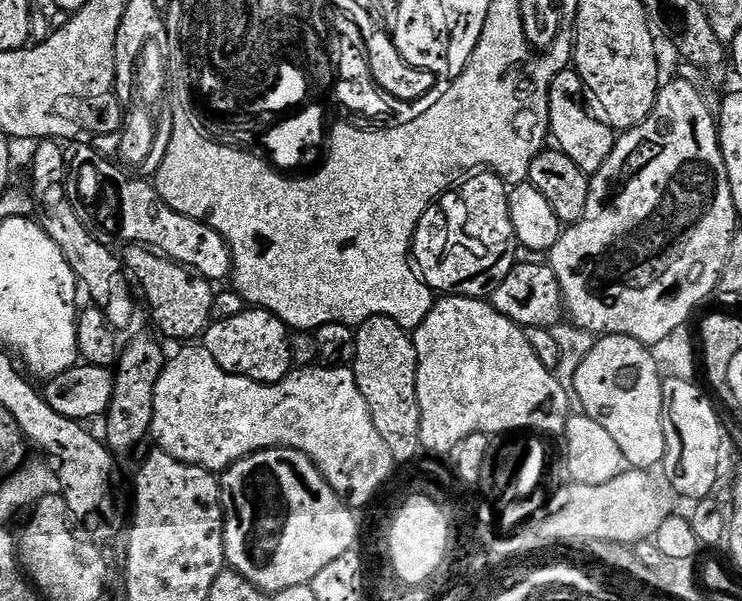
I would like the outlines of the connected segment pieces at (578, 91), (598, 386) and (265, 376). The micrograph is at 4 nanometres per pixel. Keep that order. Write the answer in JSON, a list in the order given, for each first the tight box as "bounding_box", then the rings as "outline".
[{"bounding_box":[548,71,618,174],"outline":[[[557,71],[556,75],[552,77],[552,85],[548,87],[548,109],[550,110],[548,127],[555,147],[564,152],[566,158],[570,158],[570,162],[574,162],[574,166],[591,174],[600,169],[602,162],[606,162],[606,158],[610,158],[618,136],[607,122],[600,118],[595,120],[584,109],[584,104],[580,101],[583,96],[586,96],[586,89],[582,78],[576,71]]]},{"bounding_box":[574,336,666,469],"outline":[[[601,336],[594,350],[578,366],[574,396],[580,399],[583,415],[594,418],[602,430],[618,442],[629,469],[659,469],[666,454],[662,430],[662,386],[664,380],[654,364],[649,345],[629,336]]]},{"bounding_box":[202,307,293,384],"outline":[[[249,307],[234,318],[217,320],[204,329],[202,346],[226,370],[235,376],[257,380],[259,384],[277,384],[293,371],[289,346],[290,329],[264,308]]]}]

